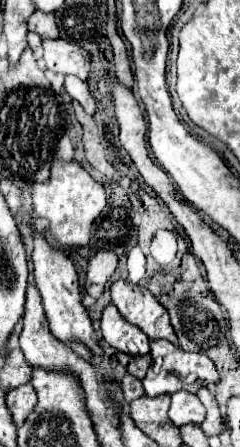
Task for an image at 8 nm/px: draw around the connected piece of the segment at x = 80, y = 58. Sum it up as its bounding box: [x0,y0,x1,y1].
[42,38,90,80]

